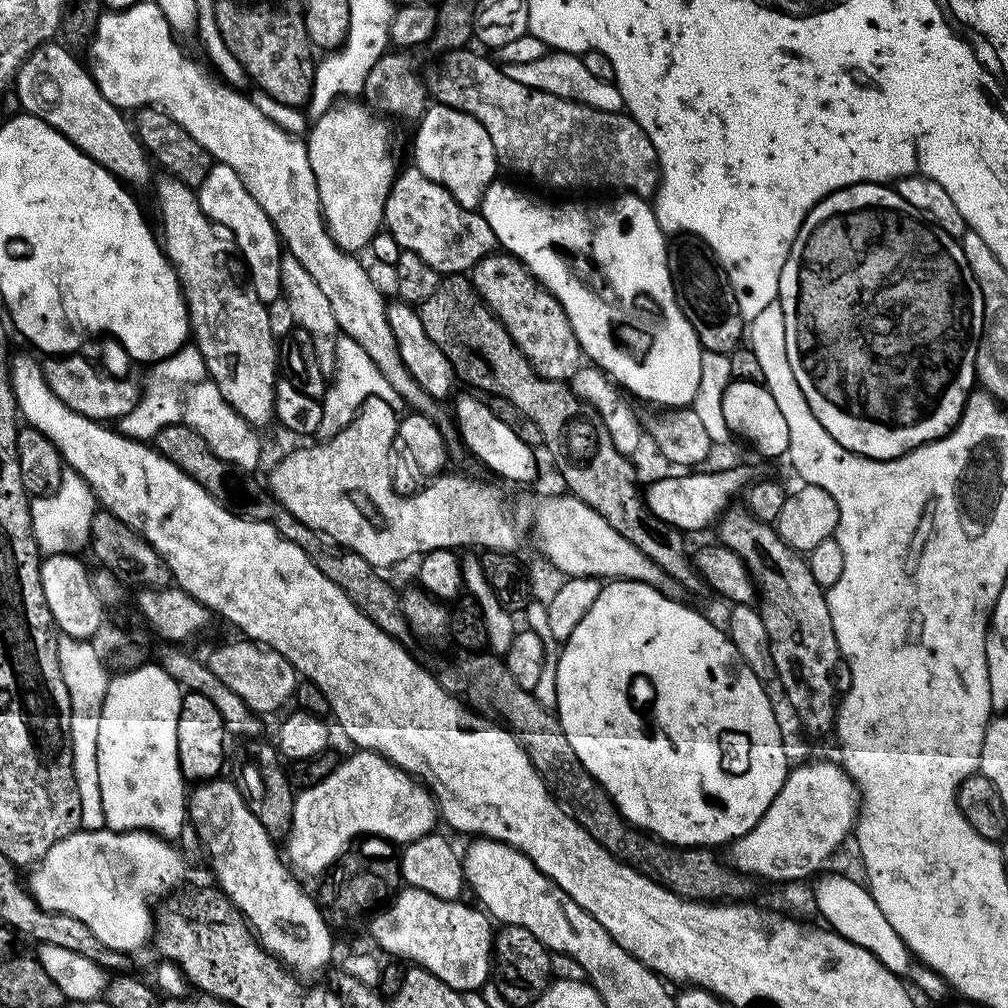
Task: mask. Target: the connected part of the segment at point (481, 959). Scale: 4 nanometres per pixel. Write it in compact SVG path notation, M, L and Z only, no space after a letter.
M404 886L397 891L391 903L371 917L373 920L368 924L368 932L382 951L389 952L389 957L404 962L409 960L425 968L432 975L429 977L461 994L480 992L494 972L494 924L487 912L464 903L434 898L434 894L426 894L426 890Z

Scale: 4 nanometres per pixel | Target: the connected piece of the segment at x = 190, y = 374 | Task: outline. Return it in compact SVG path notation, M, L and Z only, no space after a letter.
M195 346L180 348L174 355L155 361L149 368L152 369L148 372L148 381L143 381L139 402L134 406L134 410L130 410L130 414L120 417L118 421L118 430L123 436L145 442L155 438L162 426L181 423L185 391L208 376L204 355Z

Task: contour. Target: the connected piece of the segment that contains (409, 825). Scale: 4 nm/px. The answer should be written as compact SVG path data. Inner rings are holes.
M384 762L381 765L380 784L368 784L367 778L360 776L356 780L355 788L350 781L343 780L343 775L337 771L330 774L330 778L318 782L318 786L305 788L302 794L296 796L292 826L287 839L289 838L288 848L292 851L292 860L296 863L295 871L301 877L316 876L327 864L335 865L350 842L365 834L382 836L403 846L429 835L435 829L432 827L436 820L438 824L438 809L431 791L393 764ZM355 800L360 805L353 812L339 812L336 808L327 812L324 809L327 804L352 804ZM372 803L376 803L373 808L368 805Z

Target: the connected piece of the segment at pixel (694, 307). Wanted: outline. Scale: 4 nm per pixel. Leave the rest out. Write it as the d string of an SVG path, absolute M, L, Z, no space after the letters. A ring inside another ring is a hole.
M681 235L671 241L668 250L668 269L672 275L672 285L678 306L690 322L694 334L698 334L698 342L704 351L729 355L746 340L746 321L738 310L738 302L734 298L734 290L728 281L728 275L716 261L716 255L698 236Z

